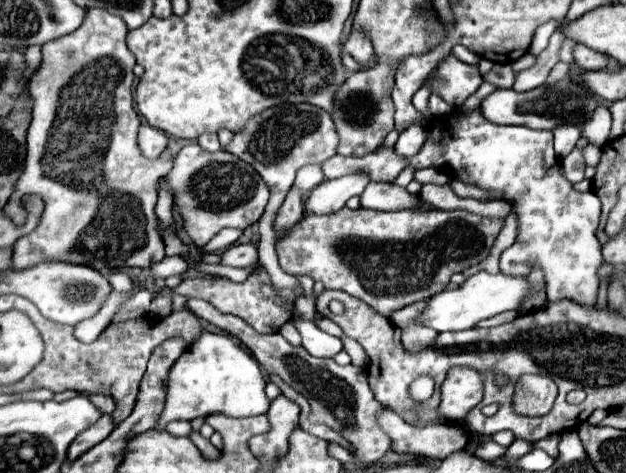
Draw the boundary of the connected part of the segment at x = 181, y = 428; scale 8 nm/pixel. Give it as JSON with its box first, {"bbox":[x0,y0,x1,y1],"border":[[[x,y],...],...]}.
{"bbox":[166,422,192,436],"border":[[[170,422],[166,426],[166,432],[172,436],[188,436],[188,432],[192,430],[190,422]]]}

